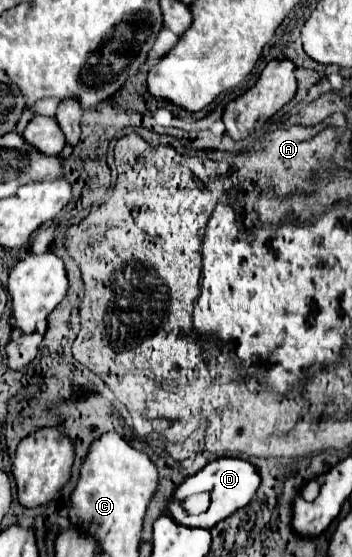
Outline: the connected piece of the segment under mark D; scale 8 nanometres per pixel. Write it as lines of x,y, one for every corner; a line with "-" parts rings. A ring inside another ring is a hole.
218,458
214,462
210,462
208,466
204,466
200,472
196,472
194,476
188,476
188,480
184,480
176,492
174,492
174,500
170,504
170,516
184,524
184,526
196,526
196,528
212,528
214,524
218,524
220,520
228,518
230,514
234,514
236,510
244,508
250,504
250,500
256,496
260,486
260,472
256,466
252,466
246,460
240,458
-
208,492
210,494
210,506
206,512
200,514
188,514
182,508
182,500
186,500
192,494
202,494

